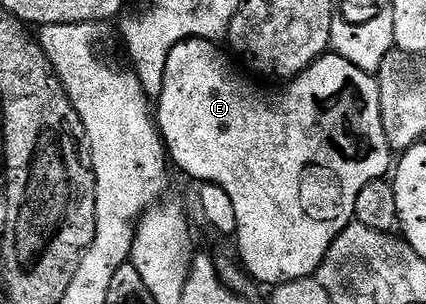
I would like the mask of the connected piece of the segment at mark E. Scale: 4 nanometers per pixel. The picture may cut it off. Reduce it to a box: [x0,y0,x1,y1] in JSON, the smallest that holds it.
[157,37,393,287]

